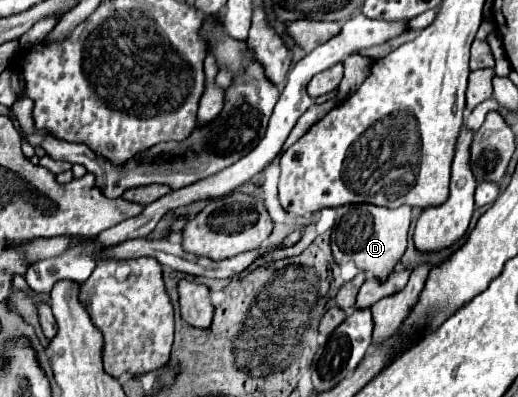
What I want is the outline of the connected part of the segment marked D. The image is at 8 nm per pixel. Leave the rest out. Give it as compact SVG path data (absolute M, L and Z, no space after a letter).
M345 204L337 208L337 222L331 232L331 250L337 264L355 262L359 270L383 280L401 260L407 248L411 208L383 208L375 204Z

